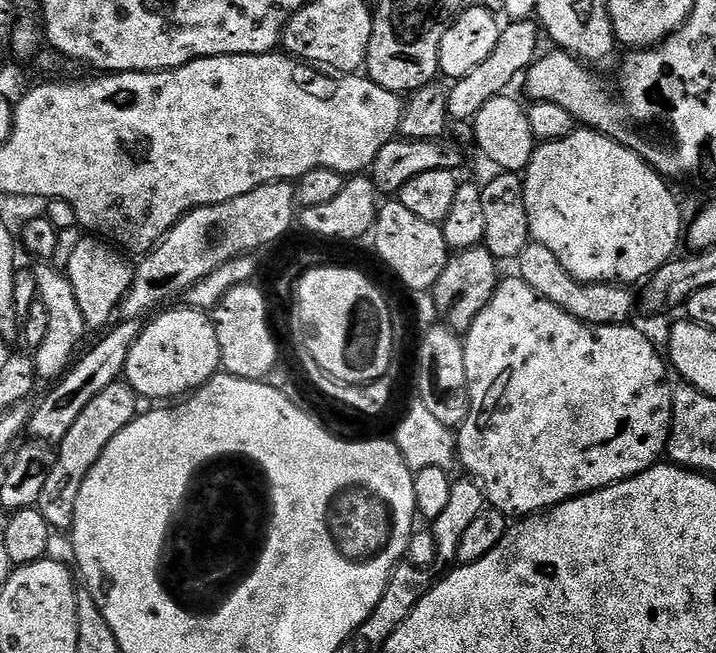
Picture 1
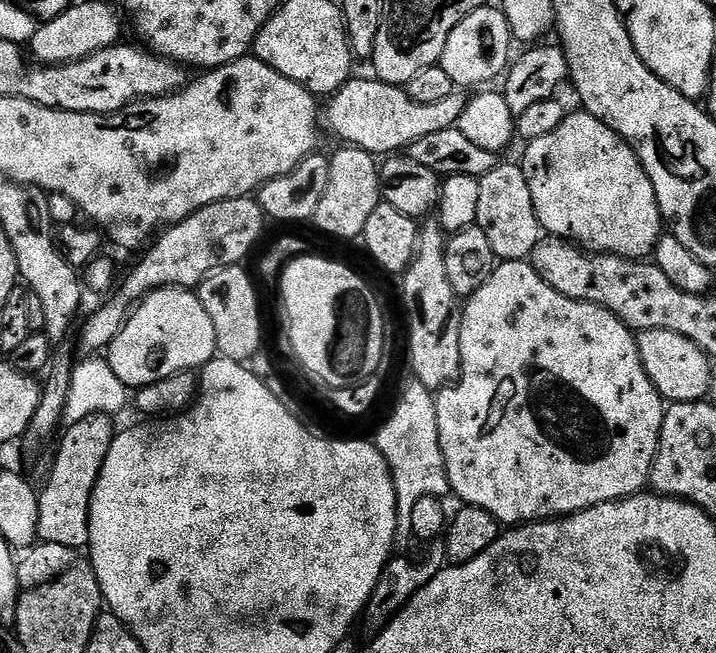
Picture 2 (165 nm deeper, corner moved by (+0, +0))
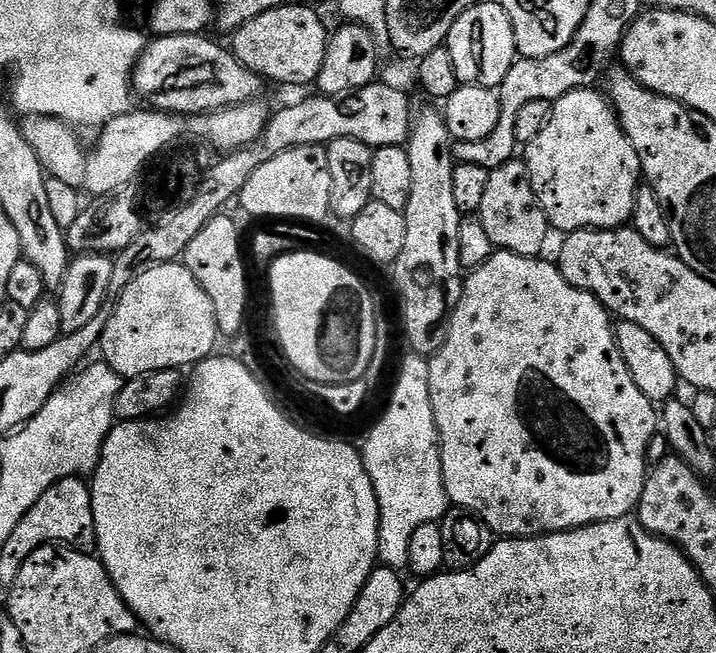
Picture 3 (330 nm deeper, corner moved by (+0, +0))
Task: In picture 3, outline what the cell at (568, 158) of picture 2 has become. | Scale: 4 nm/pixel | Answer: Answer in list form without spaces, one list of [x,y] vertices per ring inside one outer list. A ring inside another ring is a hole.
[[[584,87],[574,89],[572,92],[565,94],[555,100],[552,106],[552,113],[546,122],[546,126],[542,130],[542,134],[538,134],[538,138],[534,138],[526,146],[526,163],[528,165],[528,173],[530,174],[530,182],[533,188],[536,189],[536,195],[540,198],[540,205],[546,214],[549,225],[553,229],[556,228],[560,234],[567,234],[569,232],[577,232],[583,228],[623,228],[631,221],[632,211],[634,210],[634,198],[636,197],[636,189],[638,181],[641,179],[642,173],[640,171],[640,163],[638,162],[638,154],[634,150],[634,146],[630,146],[630,138],[626,138],[626,134],[620,125],[620,118],[612,111],[612,105],[603,91],[595,92],[595,87]]]

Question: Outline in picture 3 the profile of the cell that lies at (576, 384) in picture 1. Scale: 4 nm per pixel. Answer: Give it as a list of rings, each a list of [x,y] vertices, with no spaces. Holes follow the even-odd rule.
[[[496,250],[493,251],[491,258],[489,258],[486,263],[471,269],[471,271],[464,276],[464,289],[460,295],[460,301],[456,309],[452,311],[452,321],[448,324],[446,342],[428,360],[428,373],[430,374],[430,406],[434,410],[434,422],[436,423],[438,438],[440,439],[442,478],[444,479],[444,485],[448,491],[449,501],[451,501],[455,507],[462,508],[464,511],[473,513],[479,516],[480,519],[485,520],[485,522],[492,527],[493,533],[500,538],[547,536],[550,532],[569,532],[572,528],[581,528],[587,524],[610,522],[611,520],[622,520],[631,517],[633,513],[639,509],[640,495],[644,489],[646,473],[650,468],[650,463],[647,458],[647,448],[650,446],[652,436],[658,432],[657,405],[653,403],[653,401],[648,400],[646,394],[642,394],[642,390],[638,390],[638,386],[634,386],[634,378],[630,378],[630,370],[626,370],[626,362],[622,362],[622,354],[618,350],[618,342],[616,341],[614,320],[608,309],[603,308],[598,302],[598,298],[594,298],[590,293],[570,286],[570,282],[566,282],[566,278],[562,278],[559,267],[557,267],[553,261],[551,264],[550,261],[544,259],[545,258],[523,256],[522,254]]]

